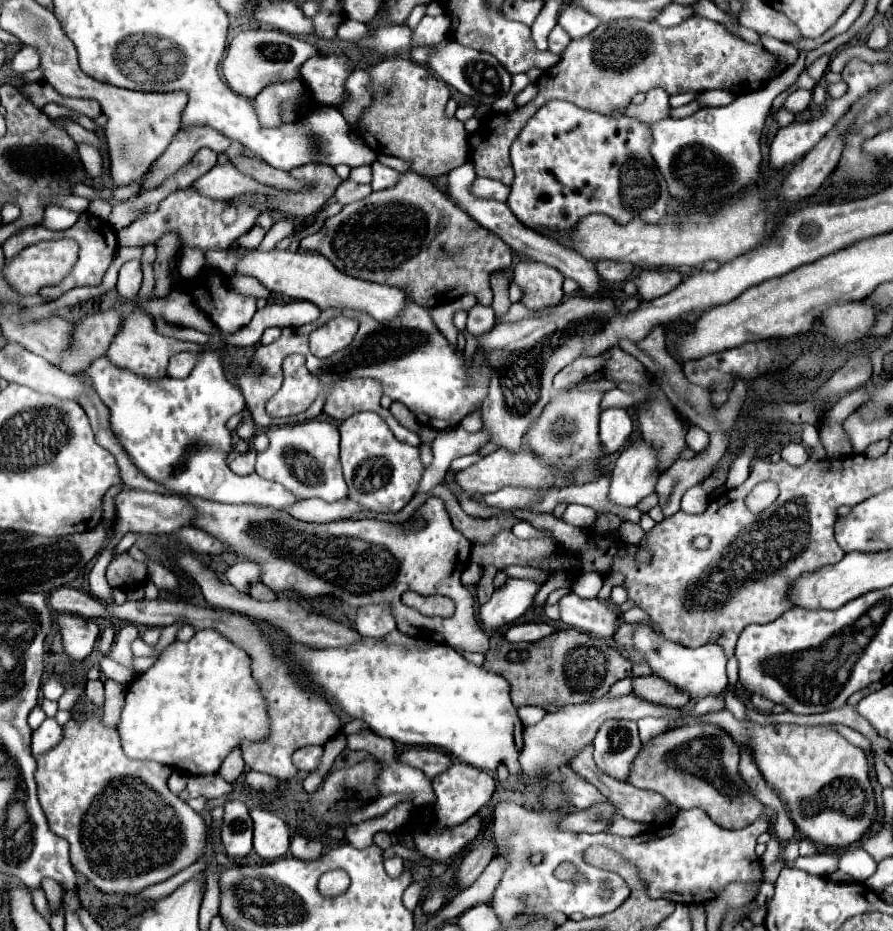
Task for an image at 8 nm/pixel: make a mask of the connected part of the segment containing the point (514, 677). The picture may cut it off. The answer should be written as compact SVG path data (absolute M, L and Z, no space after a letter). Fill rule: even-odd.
M573 628L557 630L531 644L509 644L503 634L495 632L491 634L491 648L483 668L501 674L511 684L511 700L517 708L529 704L549 712L555 712L561 706L589 702L591 698L603 698L617 680L651 674L647 664L633 664L607 640L593 638Z

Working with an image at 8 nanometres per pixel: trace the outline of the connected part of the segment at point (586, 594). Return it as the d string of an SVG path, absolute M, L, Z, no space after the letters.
M587 572L573 580L573 592L581 598L595 598L601 590L601 576L597 572Z

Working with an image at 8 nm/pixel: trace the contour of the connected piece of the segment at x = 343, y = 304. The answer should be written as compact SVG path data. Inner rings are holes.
M237 242L233 246L229 246L229 250L233 250L239 256L237 266L235 266L237 274L247 274L247 276L257 278L271 292L289 296L293 300L313 302L319 310L327 310L327 308L359 310L359 312L373 316L373 320L377 320L377 322L395 320L405 312L407 302L405 302L403 290L385 286L385 284L365 282L365 280L353 278L349 274L343 274L323 254L305 252L305 250L291 252L289 248L283 248L283 250L243 248Z

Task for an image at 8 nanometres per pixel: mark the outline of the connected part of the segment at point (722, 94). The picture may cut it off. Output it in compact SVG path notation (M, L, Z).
M707 90L707 92L701 92L697 96L697 100L707 106L725 106L725 104L733 102L735 96L729 90Z

